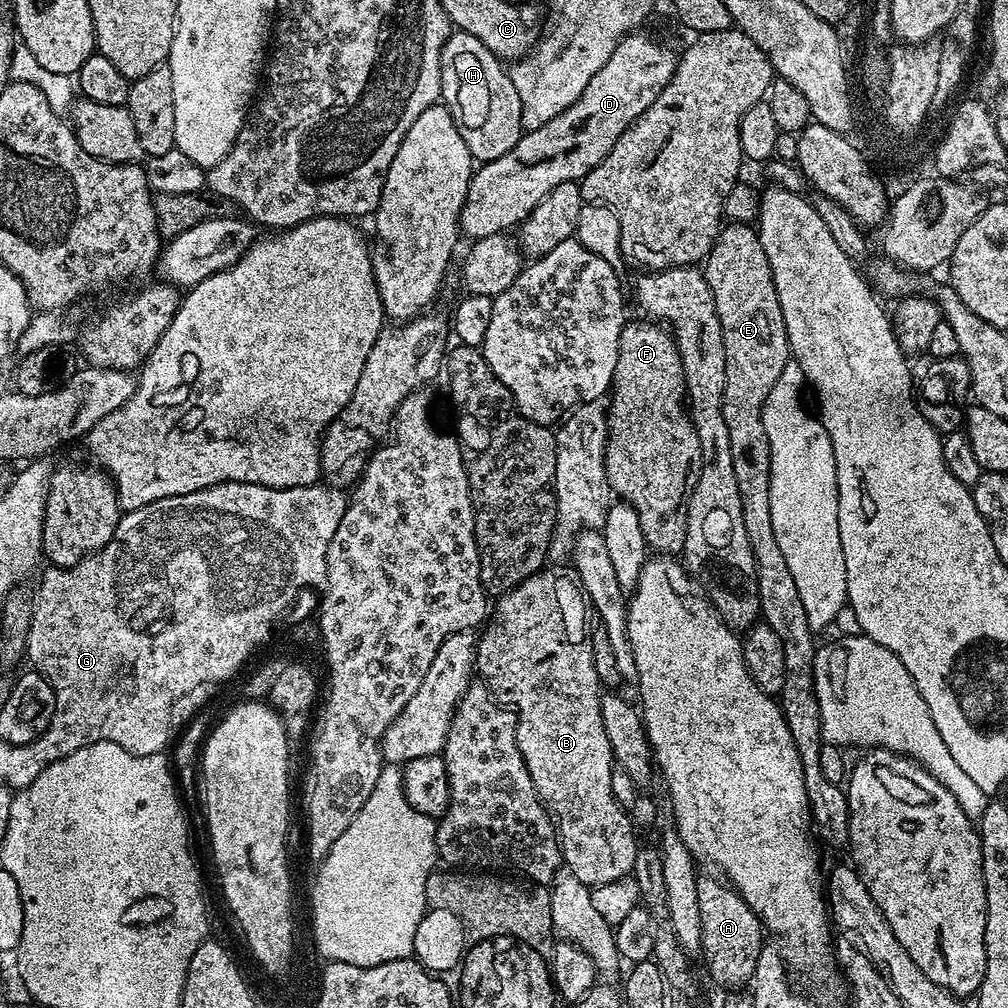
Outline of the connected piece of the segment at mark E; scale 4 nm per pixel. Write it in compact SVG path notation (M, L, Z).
M725 223L721 227L720 233L716 236L714 246L708 252L707 260L703 261L702 271L706 282L710 286L710 294L714 294L714 306L718 310L718 322L722 322L722 342L726 346L726 382L724 383L724 393L722 394L722 418L726 418L726 430L730 430L730 455L734 457L734 478L738 481L738 494L742 498L742 516L744 525L746 526L746 536L750 538L752 553L756 558L756 577L758 578L758 594L760 595L760 614L763 623L770 626L770 630L774 630L774 634L778 634L778 638L782 638L782 650L784 651L784 685L778 694L779 703L784 709L784 717L786 718L786 726L790 726L790 734L794 738L794 746L798 746L798 758L802 758L802 766L804 767L804 785L806 786L806 796L808 805L812 809L812 821L815 829L820 832L819 839L829 844L832 848L849 847L848 839L850 838L850 810L848 809L848 794L841 785L830 782L830 778L826 778L826 774L822 774L822 765L820 765L820 755L822 754L822 746L824 739L822 738L822 714L818 706L818 694L814 686L814 678L812 677L812 667L816 661L816 649L818 641L816 641L817 633L810 626L810 621L806 616L806 609L802 606L802 597L798 595L798 586L794 586L794 578L790 574L790 566L786 566L786 558L782 554L782 546L778 546L778 538L774 538L774 522L770 518L770 478L772 477L772 451L770 450L770 442L766 436L766 426L762 422L762 410L766 398L770 394L770 390L774 390L774 382L778 382L778 374L782 374L782 370L790 362L790 349L788 347L788 335L786 334L786 322L782 318L782 306L778 302L778 294L774 286L774 278L770 270L770 262L766 258L766 250L762 250L762 242L760 241L759 231L752 224L734 224Z

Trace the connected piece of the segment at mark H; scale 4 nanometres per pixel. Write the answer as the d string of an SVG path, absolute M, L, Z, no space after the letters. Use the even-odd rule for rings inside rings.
M453 31L442 46L440 55L440 100L458 126L462 142L470 150L473 161L487 162L502 158L520 141L522 102L507 67L503 68L501 57L494 53L474 34Z

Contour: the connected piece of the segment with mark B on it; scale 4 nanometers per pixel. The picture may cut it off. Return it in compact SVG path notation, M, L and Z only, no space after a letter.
M541 570L536 572L530 578L523 580L518 586L514 586L503 593L497 599L500 600L497 604L495 601L494 620L496 616L496 620L500 624L494 625L493 628L485 627L483 629L483 632L485 631L484 636L482 632L476 647L475 667L478 669L479 675L480 672L484 675L481 677L483 683L488 685L489 692L496 697L501 705L511 706L518 717L516 741L522 750L522 758L526 762L526 770L530 770L530 778L534 782L536 792L540 799L543 800L545 808L554 817L554 823L560 838L560 855L567 871L574 878L578 878L578 882L589 886L609 884L610 882L618 882L619 880L631 877L638 847L635 832L637 829L634 827L634 821L629 809L622 807L618 802L618 798L614 798L614 789L610 787L614 757L610 750L610 738L606 736L606 726L602 722L602 706L600 705L602 685L598 678L598 670L594 666L594 650L592 649L592 630L594 624L593 621L588 621L590 605L585 597L584 589L580 587L579 583L571 575L568 575L568 577L563 576L560 572L548 571Z

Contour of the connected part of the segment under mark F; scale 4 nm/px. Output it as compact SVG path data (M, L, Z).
M640 318L644 320L632 320L629 319L624 325L622 330L622 338L618 342L618 366L614 370L614 378L612 379L612 386L610 389L610 399L607 401L608 404L608 416L606 415L606 423L608 426L608 445L606 446L606 454L604 455L604 461L606 462L606 478L608 479L608 486L612 489L613 493L623 503L634 506L634 510L638 510L638 522L642 522L642 534L646 538L649 549L656 554L680 554L683 553L684 543L686 542L686 530L688 529L688 503L690 498L694 494L694 486L698 482L698 474L700 473L700 463L702 462L702 446L698 446L698 434L694 430L694 422L688 417L688 406L686 403L686 389L684 386L684 371L682 370L682 358L680 357L680 351L676 345L676 338L672 335L671 331L663 323L653 322L648 318Z

